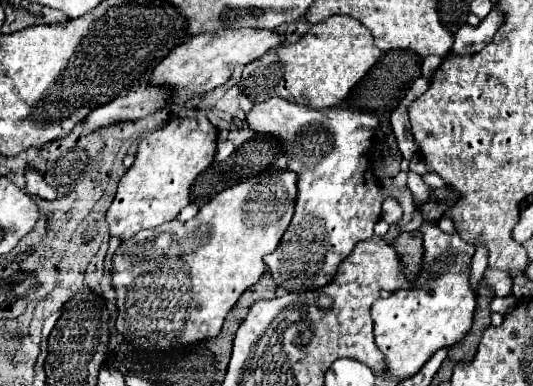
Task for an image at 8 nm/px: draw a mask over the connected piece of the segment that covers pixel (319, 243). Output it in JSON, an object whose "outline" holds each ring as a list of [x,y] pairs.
{"outline":[[[282,98],[254,104],[246,122],[260,134],[274,134],[284,142],[290,156],[288,170],[298,174],[298,198],[294,218],[284,232],[280,246],[264,256],[276,282],[286,292],[306,292],[322,288],[336,272],[338,264],[352,252],[354,244],[370,238],[372,226],[380,220],[380,184],[366,156],[378,118],[350,108],[312,110]]]}

